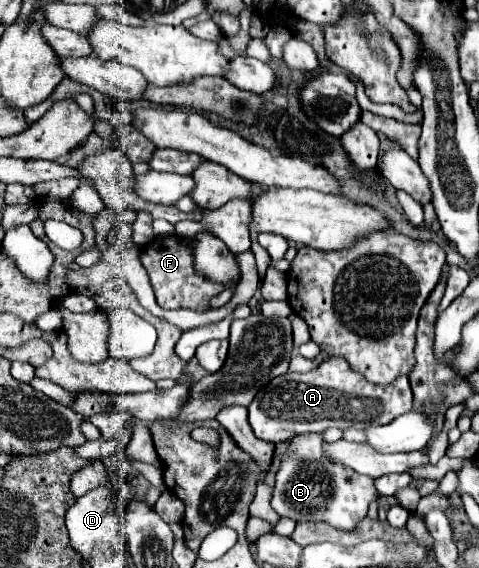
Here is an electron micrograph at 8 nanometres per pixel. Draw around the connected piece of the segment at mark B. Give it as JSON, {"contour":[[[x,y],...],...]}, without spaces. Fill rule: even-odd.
{"contour":[[[306,433],[290,439],[290,457],[286,457],[276,473],[272,509],[294,521],[326,521],[338,529],[354,529],[368,513],[368,505],[376,499],[374,479],[358,475],[352,469],[334,465],[322,453],[322,435]]]}

